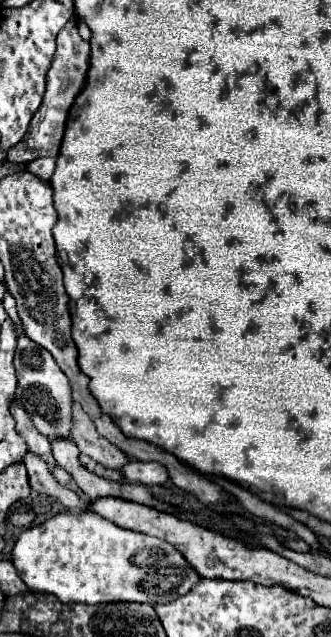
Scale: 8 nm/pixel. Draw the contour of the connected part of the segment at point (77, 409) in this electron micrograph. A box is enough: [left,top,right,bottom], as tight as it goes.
[70,401,128,471]

